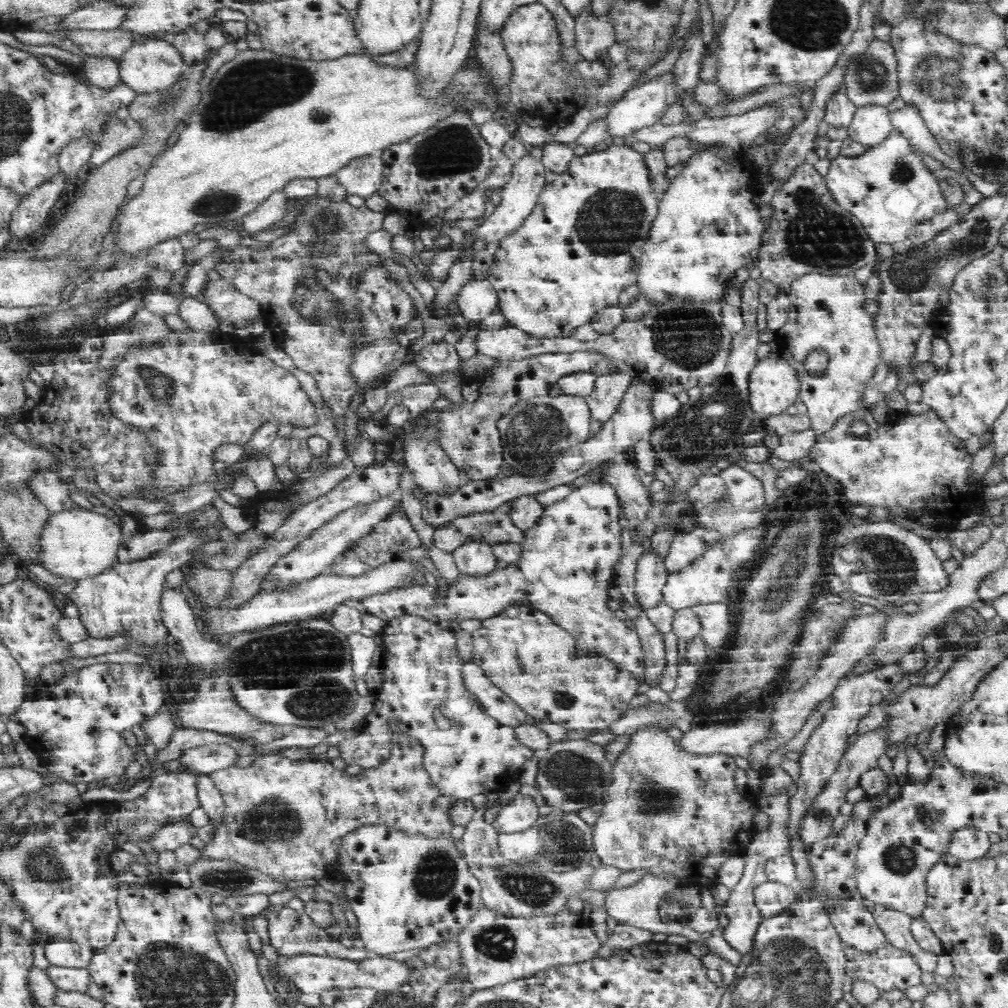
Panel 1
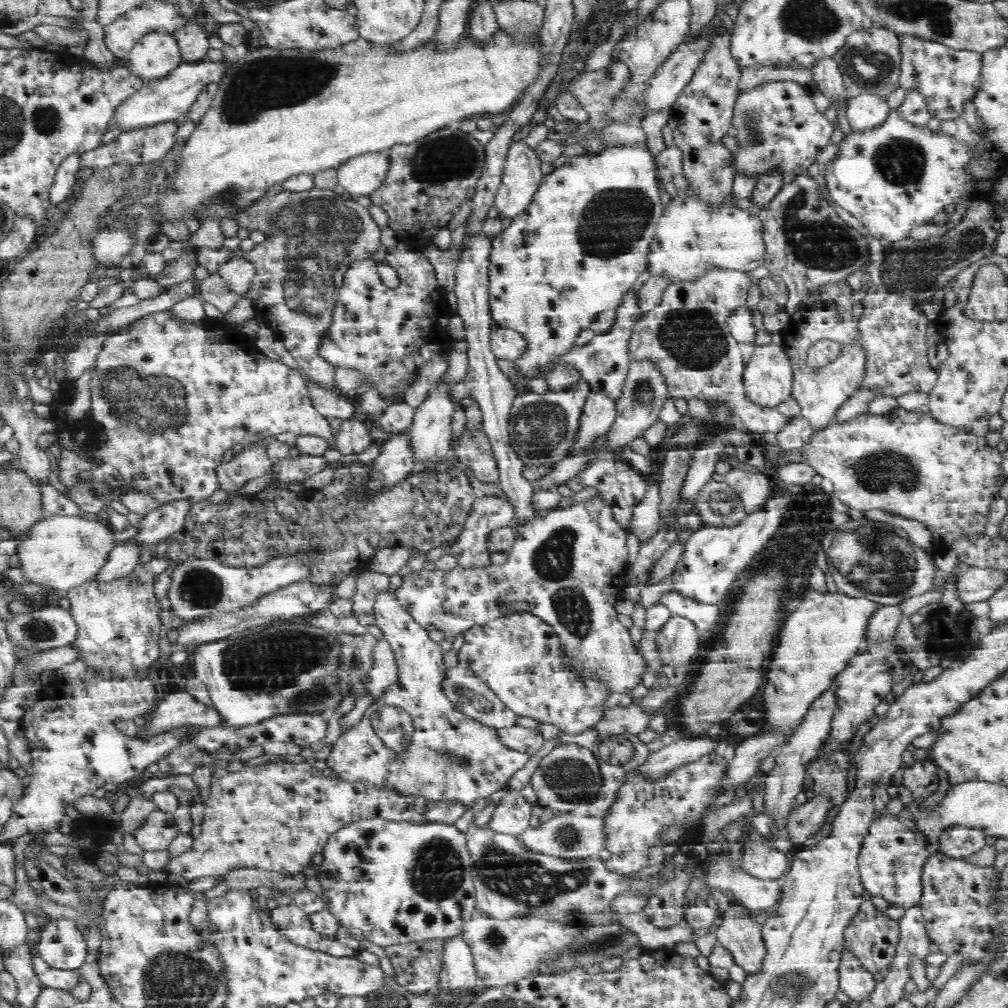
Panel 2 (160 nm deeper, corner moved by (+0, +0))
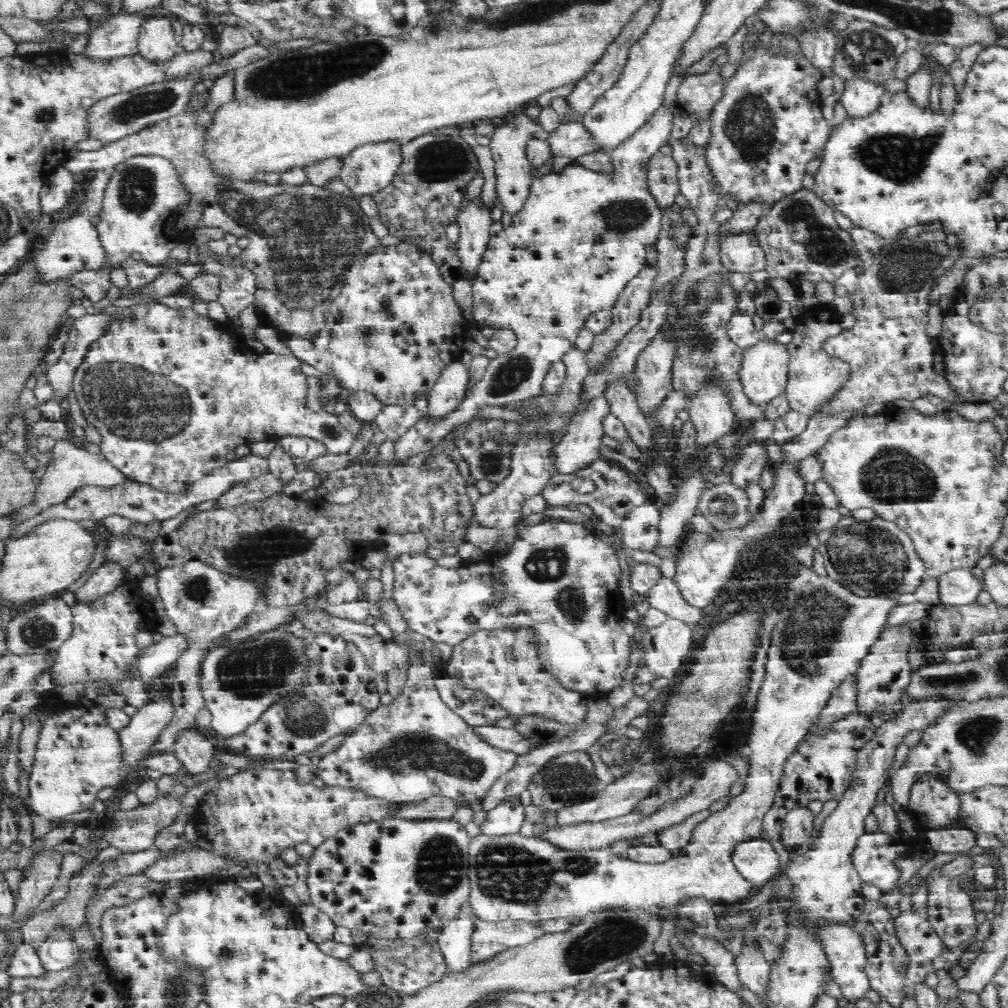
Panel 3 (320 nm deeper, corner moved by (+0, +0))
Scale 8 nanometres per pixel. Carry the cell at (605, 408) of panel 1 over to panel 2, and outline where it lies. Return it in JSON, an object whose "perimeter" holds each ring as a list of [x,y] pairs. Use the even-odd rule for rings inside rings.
{"perimeter":[[[590,391],[588,393],[580,430],[576,434],[576,444],[572,446],[573,453],[578,447],[582,448],[596,442],[596,438],[605,435],[614,422],[617,413],[616,399],[604,391]]]}

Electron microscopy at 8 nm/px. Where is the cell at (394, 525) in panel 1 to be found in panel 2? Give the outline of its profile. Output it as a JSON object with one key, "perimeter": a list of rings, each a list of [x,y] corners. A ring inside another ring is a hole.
{"perimeter":[[[354,462],[354,464],[346,464],[343,466],[342,464],[336,469],[334,480],[330,483],[329,486],[322,488],[322,490],[316,490],[316,492],[312,492],[312,494],[304,494],[302,498],[300,498],[300,494],[290,493],[284,489],[271,488],[264,490],[262,492],[258,492],[254,496],[235,496],[231,498],[229,501],[226,500],[224,504],[214,504],[214,502],[206,502],[206,500],[200,500],[193,504],[190,513],[188,514],[188,518],[186,518],[185,523],[181,530],[175,531],[167,540],[168,548],[166,551],[167,556],[178,564],[190,561],[192,558],[194,559],[215,559],[223,564],[228,566],[232,566],[234,568],[256,568],[258,566],[262,566],[267,564],[273,558],[280,558],[280,556],[294,556],[294,554],[298,554],[298,552],[306,552],[306,550],[310,550],[310,547],[314,547],[315,550],[319,550],[321,554],[317,557],[315,561],[315,566],[312,568],[311,576],[307,581],[312,581],[318,584],[332,584],[339,583],[342,580],[345,580],[349,575],[352,574],[352,570],[361,570],[361,568],[365,568],[367,564],[375,557],[380,550],[383,550],[384,547],[409,547],[414,548],[418,551],[422,551],[424,554],[428,553],[431,548],[436,548],[437,546],[442,546],[443,544],[454,544],[456,542],[456,538],[459,537],[460,532],[462,532],[464,524],[466,522],[466,518],[468,518],[470,511],[473,508],[473,503],[477,499],[474,493],[474,488],[472,488],[470,480],[466,473],[455,466],[439,467],[436,472],[425,472],[424,470],[418,471],[416,470],[414,473],[410,474],[404,482],[400,482],[398,486],[391,490],[384,490],[379,492],[379,494],[373,495],[366,502],[356,502],[355,497],[358,491],[362,491],[364,488],[363,482],[367,479],[367,474],[369,473],[369,468],[371,464],[364,464],[360,462]]]}

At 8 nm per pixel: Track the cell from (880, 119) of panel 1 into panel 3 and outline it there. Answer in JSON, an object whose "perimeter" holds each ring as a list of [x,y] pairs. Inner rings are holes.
{"perimeter":[[[859,74],[852,80],[846,80],[840,101],[848,117],[868,118],[880,108],[884,94],[884,86],[876,85],[868,80],[867,76]]]}

